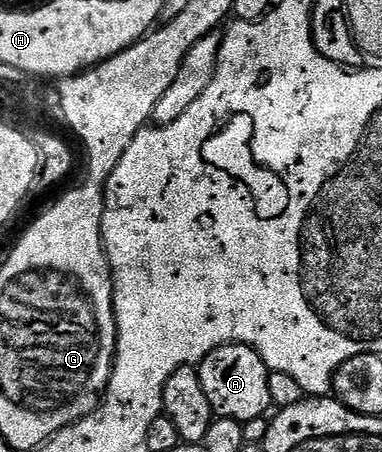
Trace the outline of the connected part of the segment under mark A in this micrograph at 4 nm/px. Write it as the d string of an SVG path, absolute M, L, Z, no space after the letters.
M234 342L220 346L200 362L199 373L203 392L207 392L207 404L211 404L216 417L230 418L244 424L256 418L265 418L268 410L271 410L271 372L265 367L264 360L249 346Z

